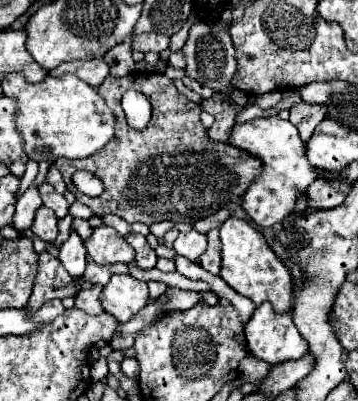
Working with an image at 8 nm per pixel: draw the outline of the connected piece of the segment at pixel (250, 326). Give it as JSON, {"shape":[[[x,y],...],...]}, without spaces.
{"shape":[[[263,303],[261,307],[255,309],[253,317],[245,323],[245,341],[247,341],[247,349],[255,359],[267,361],[269,365],[277,365],[289,359],[301,359],[307,353],[307,341],[301,337],[301,333],[297,331],[291,313],[275,313],[271,309],[269,303]]]}

